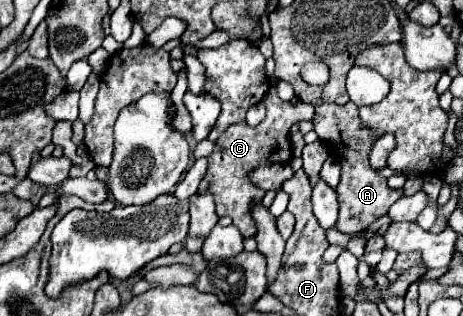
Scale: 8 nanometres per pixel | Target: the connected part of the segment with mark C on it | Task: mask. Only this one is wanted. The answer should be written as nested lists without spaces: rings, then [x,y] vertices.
[[[272,86],[268,94],[264,96],[266,104],[266,118],[258,126],[248,126],[246,122],[238,122],[228,126],[222,136],[216,140],[214,152],[208,156],[208,172],[200,184],[200,190],[212,192],[216,198],[216,214],[218,216],[230,216],[234,220],[234,226],[240,230],[244,238],[256,236],[256,224],[250,216],[250,210],[254,204],[262,204],[262,198],[266,190],[258,188],[250,180],[250,172],[276,162],[290,162],[292,150],[290,150],[290,126],[300,120],[312,120],[314,106],[300,102],[296,108],[290,102],[284,102],[278,98],[276,88]]]

